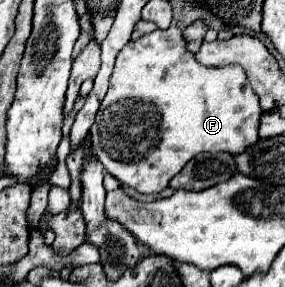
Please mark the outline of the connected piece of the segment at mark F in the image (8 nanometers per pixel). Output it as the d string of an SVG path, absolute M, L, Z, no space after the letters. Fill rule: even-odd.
M171 25L165 31L155 29L135 41L129 41L119 51L109 91L91 129L93 151L103 167L123 185L133 187L139 193L157 195L197 153L243 153L249 145L253 145L253 141L257 141L261 115L259 97L253 93L245 71L239 65L207 67L197 63L195 55L187 49L181 29Z

